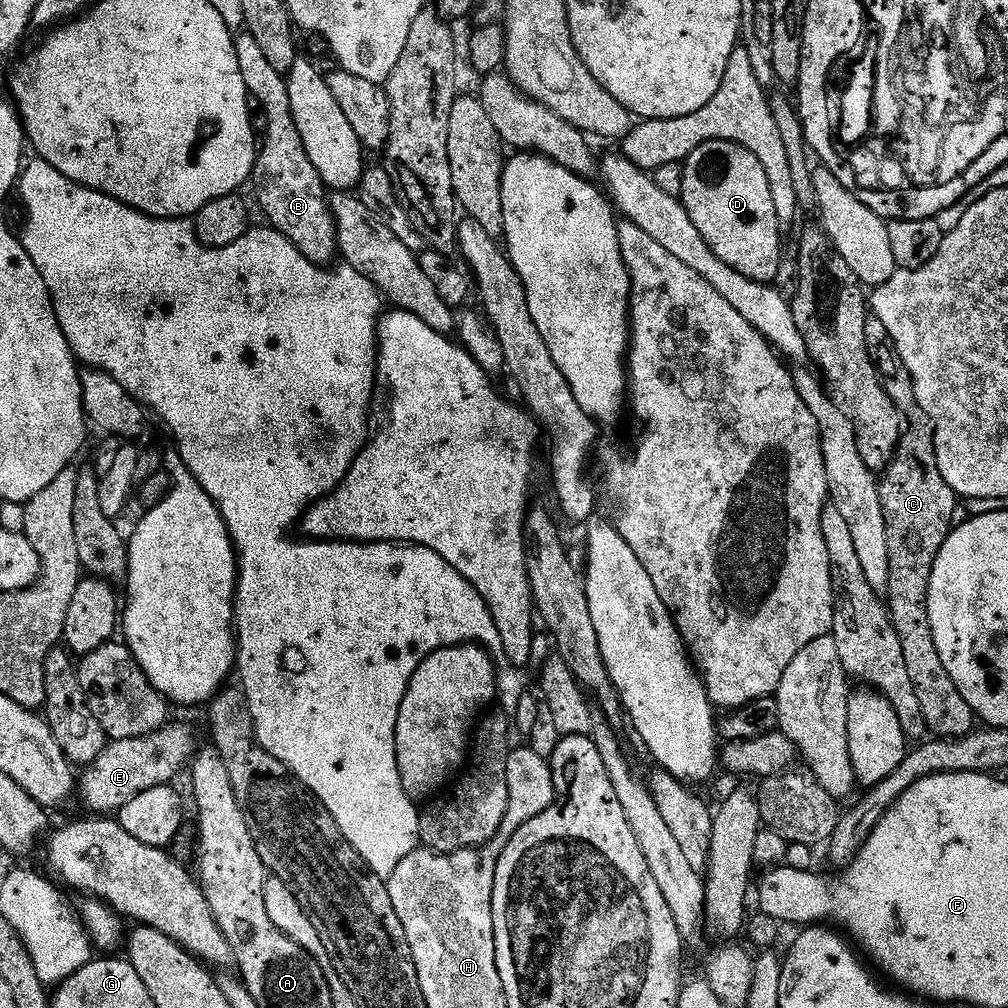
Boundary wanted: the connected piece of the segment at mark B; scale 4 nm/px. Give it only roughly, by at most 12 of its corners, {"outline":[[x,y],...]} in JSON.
{"outline":[[253,36],[242,82],[269,122],[250,184],[307,260],[337,259],[330,196],[294,126],[285,73]]}

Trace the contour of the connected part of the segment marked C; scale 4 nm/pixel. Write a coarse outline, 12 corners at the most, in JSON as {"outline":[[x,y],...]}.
{"outline":[[877,316],[866,346],[904,417],[879,477],[886,609],[928,732],[958,740],[970,706],[946,674],[930,574],[956,491],[934,430]]}

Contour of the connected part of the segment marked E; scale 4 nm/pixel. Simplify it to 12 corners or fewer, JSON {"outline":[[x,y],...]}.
{"outline":[[169,722],[114,740],[83,769],[78,800],[118,814],[171,785],[198,751],[196,732]]}

